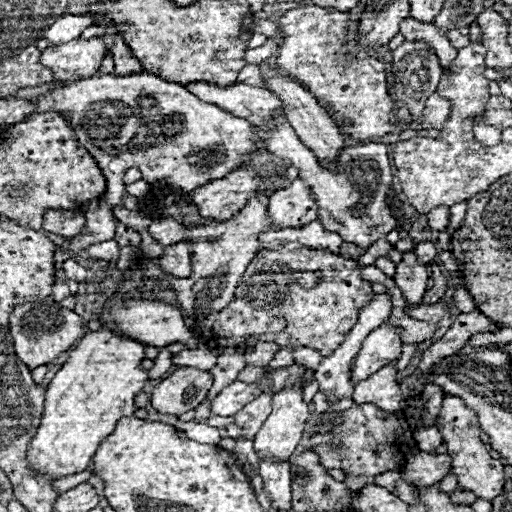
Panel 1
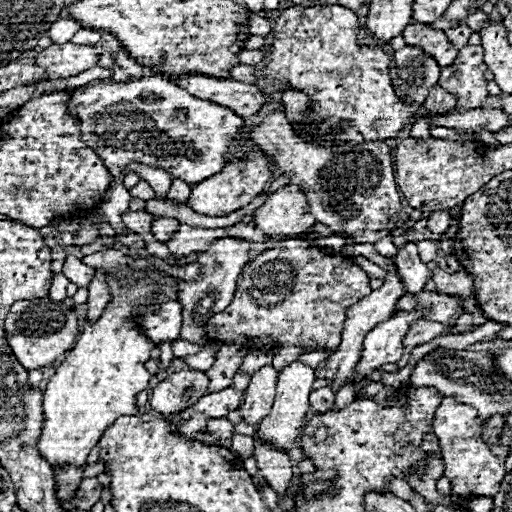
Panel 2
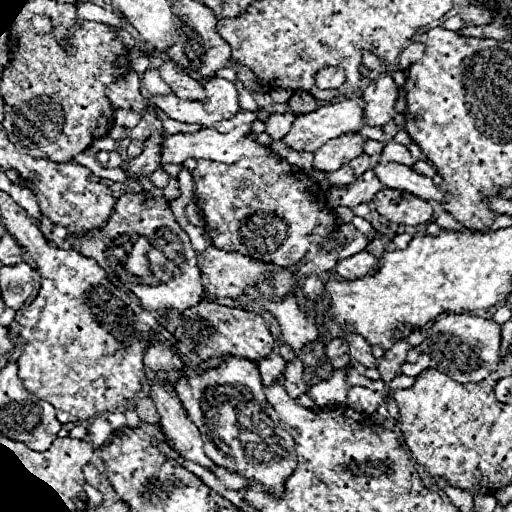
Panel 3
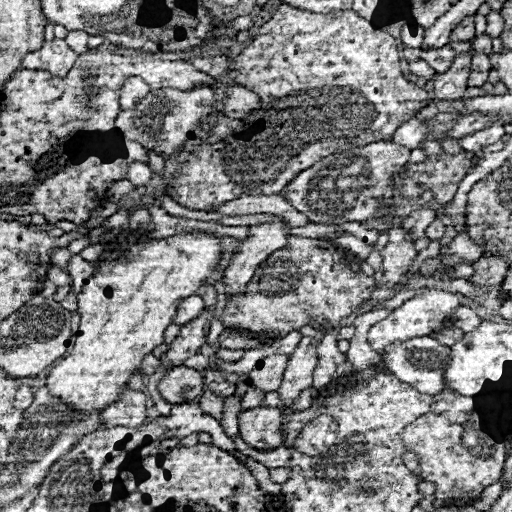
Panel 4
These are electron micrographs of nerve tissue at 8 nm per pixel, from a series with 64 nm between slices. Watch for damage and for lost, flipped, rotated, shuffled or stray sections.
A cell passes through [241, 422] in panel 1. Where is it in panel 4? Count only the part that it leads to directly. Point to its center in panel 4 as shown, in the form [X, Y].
[267, 377]

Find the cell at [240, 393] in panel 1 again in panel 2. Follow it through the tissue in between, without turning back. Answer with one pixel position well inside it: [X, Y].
[220, 404]

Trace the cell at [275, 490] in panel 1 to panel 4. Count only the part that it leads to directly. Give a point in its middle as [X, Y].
[261, 428]

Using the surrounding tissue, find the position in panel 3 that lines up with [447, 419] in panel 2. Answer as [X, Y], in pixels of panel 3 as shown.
[227, 0]

